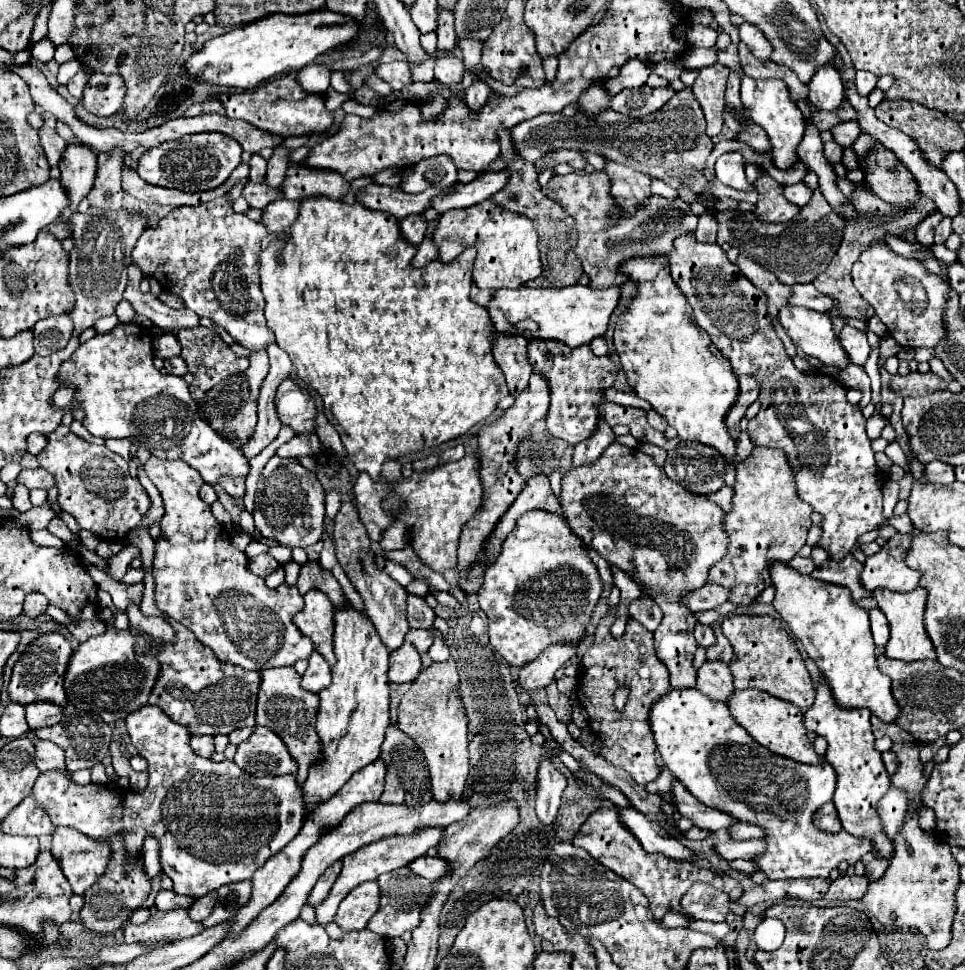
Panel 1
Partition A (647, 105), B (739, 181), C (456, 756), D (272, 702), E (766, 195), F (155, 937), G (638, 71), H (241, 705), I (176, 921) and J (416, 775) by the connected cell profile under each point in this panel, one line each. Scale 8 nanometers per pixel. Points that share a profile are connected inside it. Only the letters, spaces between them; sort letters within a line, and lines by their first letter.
A
B
C
D
E
F I
G
H
J

